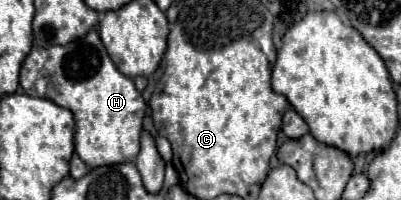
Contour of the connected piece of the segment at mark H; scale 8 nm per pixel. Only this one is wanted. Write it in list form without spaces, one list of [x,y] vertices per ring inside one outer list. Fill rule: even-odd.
[[[91,29],[85,37],[71,41],[69,45],[51,45],[51,47],[33,47],[21,65],[19,83],[25,93],[33,97],[49,99],[65,109],[69,109],[75,117],[75,151],[79,157],[91,167],[101,165],[115,165],[123,161],[133,161],[139,153],[139,139],[141,139],[141,125],[145,117],[145,101],[141,93],[135,89],[131,77],[125,77],[107,55],[105,45],[99,39],[99,33]]]

